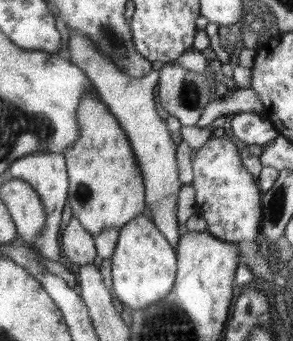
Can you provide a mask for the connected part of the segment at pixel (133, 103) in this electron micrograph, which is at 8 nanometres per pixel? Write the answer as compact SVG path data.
M70 30L68 52L65 56L88 76L92 85L96 87L101 102L104 102L110 112L114 114L120 128L125 132L142 174L145 186L146 213L176 253L180 236L178 234L178 218L176 218L176 197L178 197L182 182L179 179L176 160L178 146L170 136L166 121L160 118L156 110L153 88L157 85L157 72L152 72L143 78L124 75L118 68L118 64L110 62L86 36L82 36L80 32L74 32L74 30Z

